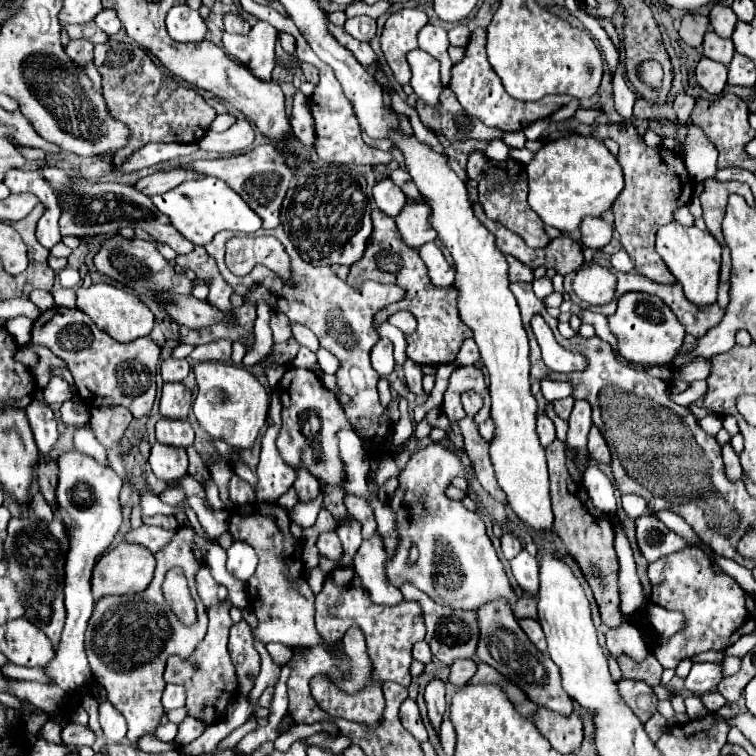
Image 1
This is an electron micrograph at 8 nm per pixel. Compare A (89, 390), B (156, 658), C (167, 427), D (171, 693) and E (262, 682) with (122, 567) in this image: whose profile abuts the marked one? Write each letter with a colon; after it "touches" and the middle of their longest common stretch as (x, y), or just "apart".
A: apart
B: touches (137, 592)
C: apart
D: apart
E: apart

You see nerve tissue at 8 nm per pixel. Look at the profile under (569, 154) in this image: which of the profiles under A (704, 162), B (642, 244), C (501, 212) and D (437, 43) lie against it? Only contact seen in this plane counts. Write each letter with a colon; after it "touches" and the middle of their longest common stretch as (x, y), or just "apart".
A: apart
B: touches (623, 179)
C: touches (527, 200)
D: apart

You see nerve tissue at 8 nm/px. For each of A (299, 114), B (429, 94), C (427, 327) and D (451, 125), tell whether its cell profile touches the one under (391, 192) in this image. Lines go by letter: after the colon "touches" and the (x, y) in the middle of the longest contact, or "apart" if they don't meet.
A: apart
B: apart
C: touches (385, 213)
D: apart

